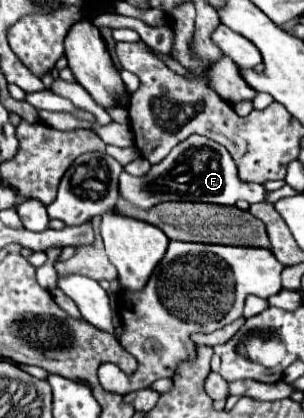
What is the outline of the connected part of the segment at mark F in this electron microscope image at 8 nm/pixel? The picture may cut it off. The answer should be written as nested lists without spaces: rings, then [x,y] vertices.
[[[191,136],[183,142],[179,142],[165,160],[159,164],[153,164],[147,174],[143,176],[131,176],[127,172],[121,172],[119,176],[121,184],[121,196],[137,206],[137,208],[153,208],[161,202],[213,202],[231,206],[237,200],[263,202],[265,188],[261,184],[247,184],[239,180],[239,170],[235,168],[235,162],[231,160],[227,148],[221,144],[207,140],[205,136]]]

